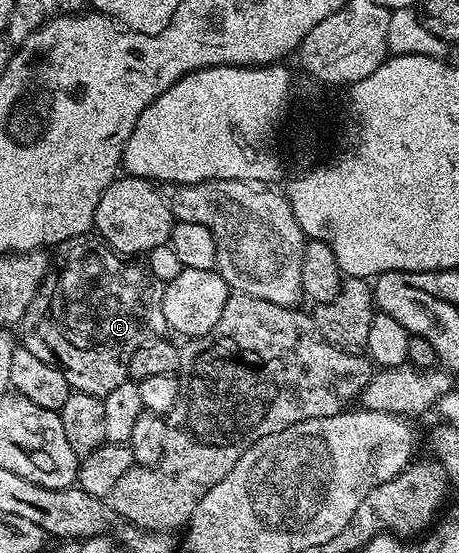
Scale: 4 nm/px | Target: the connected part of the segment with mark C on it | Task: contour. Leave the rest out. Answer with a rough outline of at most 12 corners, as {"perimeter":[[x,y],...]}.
{"perimeter":[[69,244],[18,341],[102,399],[168,329],[165,282]]}

